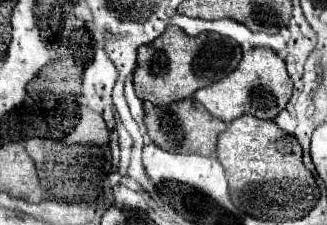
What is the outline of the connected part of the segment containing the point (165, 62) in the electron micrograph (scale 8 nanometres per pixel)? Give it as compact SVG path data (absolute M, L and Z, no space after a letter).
M167 27L161 37L153 43L137 49L137 69L133 75L135 93L141 101L151 101L153 105L169 105L193 93L201 87L213 85L223 79L223 71L229 73L241 61L241 47L237 41L225 37L225 43L219 35L201 33L197 37L185 35L177 27Z

